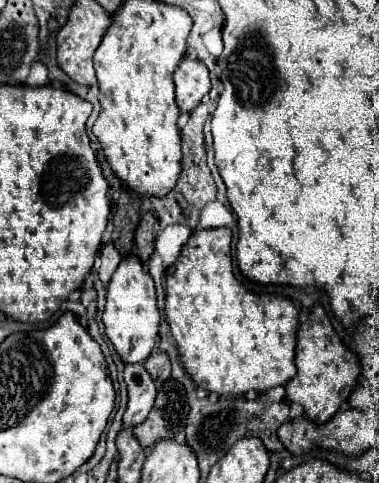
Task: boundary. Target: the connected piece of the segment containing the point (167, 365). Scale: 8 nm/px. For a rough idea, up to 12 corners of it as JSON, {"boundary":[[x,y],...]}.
{"boundary":[[155,351],[147,357],[145,369],[163,383],[171,375],[167,353]]}

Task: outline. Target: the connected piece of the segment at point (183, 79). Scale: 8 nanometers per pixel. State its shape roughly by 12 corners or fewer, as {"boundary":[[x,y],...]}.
{"boundary":[[183,57],[175,69],[177,105],[185,113],[211,89],[199,59]]}

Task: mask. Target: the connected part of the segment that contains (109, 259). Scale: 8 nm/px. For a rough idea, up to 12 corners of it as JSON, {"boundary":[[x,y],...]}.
{"boundary":[[109,241],[101,251],[99,279],[107,285],[121,253]]}

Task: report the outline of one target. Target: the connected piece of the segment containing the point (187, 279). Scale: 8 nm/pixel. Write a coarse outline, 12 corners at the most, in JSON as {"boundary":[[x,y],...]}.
{"boundary":[[197,229],[165,317],[193,381],[259,393],[295,373],[299,311],[233,275]]}

